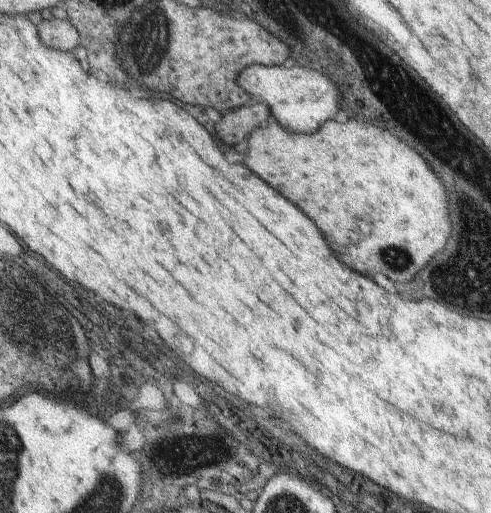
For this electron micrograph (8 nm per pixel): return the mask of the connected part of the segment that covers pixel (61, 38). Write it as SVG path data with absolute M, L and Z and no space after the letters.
M58 16L43 20L40 24L40 33L45 46L54 50L73 52L82 43L80 30L73 24L73 21L64 20Z

